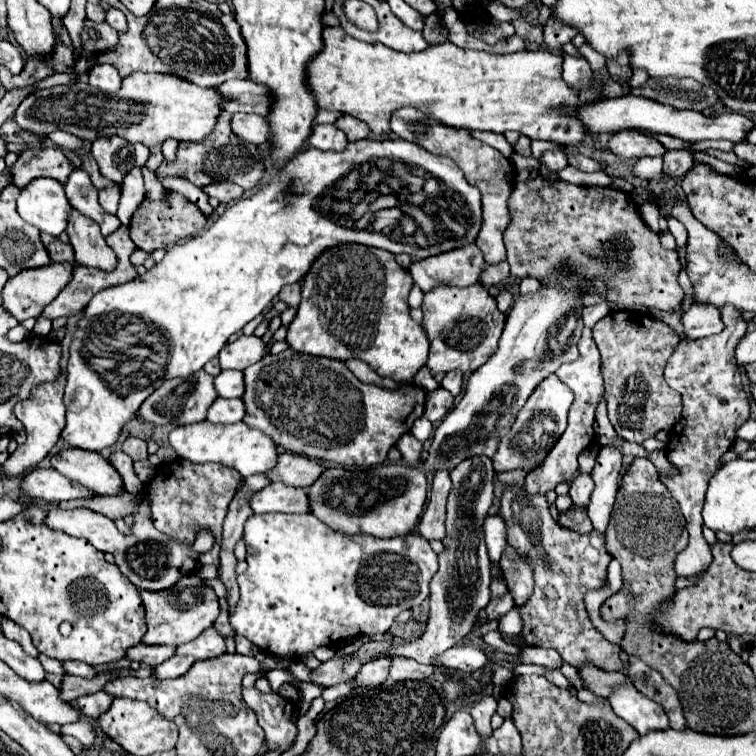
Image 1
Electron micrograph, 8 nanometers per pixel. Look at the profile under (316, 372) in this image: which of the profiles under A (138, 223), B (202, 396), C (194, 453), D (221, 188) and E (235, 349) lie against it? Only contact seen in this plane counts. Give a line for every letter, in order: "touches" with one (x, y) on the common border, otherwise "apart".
A: apart
B: apart
C: touches (263, 433)
D: apart
E: touches (255, 362)

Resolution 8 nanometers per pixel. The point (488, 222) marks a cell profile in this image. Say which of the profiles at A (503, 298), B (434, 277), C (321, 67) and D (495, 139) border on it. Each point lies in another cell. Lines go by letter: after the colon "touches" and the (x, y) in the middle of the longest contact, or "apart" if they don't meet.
A: apart
B: touches (481, 251)
C: touches (427, 117)
D: touches (487, 144)

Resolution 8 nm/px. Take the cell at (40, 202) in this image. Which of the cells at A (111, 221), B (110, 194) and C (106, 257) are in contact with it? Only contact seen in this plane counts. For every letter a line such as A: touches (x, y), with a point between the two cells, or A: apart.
A: touches (66, 196)
B: apart
C: touches (67, 218)

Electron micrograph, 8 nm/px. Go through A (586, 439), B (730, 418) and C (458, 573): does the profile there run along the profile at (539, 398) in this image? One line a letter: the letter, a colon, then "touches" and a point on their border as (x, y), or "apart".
A: touches (566, 420)
B: apart
C: touches (492, 466)

